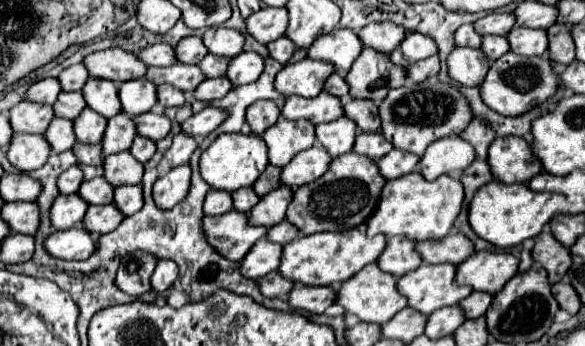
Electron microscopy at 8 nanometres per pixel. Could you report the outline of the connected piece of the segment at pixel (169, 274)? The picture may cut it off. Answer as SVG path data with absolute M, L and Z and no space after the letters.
M161 259L161 261L157 263L157 269L155 269L153 277L151 277L153 289L159 291L159 293L167 291L167 289L175 283L177 275L179 275L179 267L177 267L177 263L171 261L171 259Z

